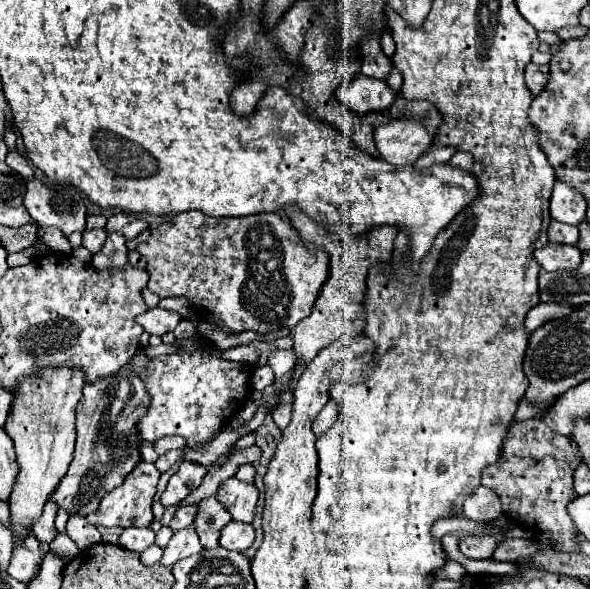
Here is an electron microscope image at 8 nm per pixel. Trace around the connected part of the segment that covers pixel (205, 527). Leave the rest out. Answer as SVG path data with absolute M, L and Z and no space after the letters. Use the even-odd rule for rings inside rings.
M210 496L202 502L198 502L198 536L200 544L206 550L212 550L218 546L220 530L230 522L230 512L216 500L216 496Z

